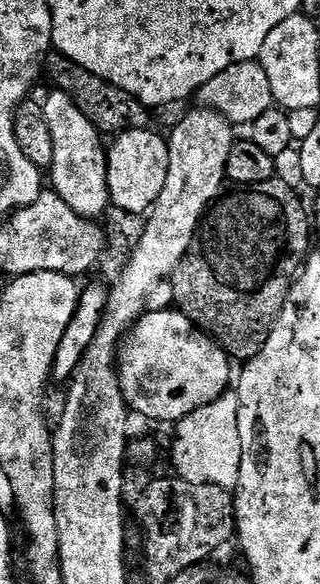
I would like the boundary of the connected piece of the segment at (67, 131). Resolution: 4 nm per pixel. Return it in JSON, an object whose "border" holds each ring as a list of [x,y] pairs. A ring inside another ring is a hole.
{"border":[[[54,89],[42,108],[44,117],[48,117],[48,125],[52,133],[52,165],[48,168],[48,175],[54,178],[53,190],[72,208],[76,214],[87,217],[99,217],[111,206],[109,177],[107,175],[108,147],[104,142],[94,122],[86,116],[79,107],[73,95],[62,89]]]}

